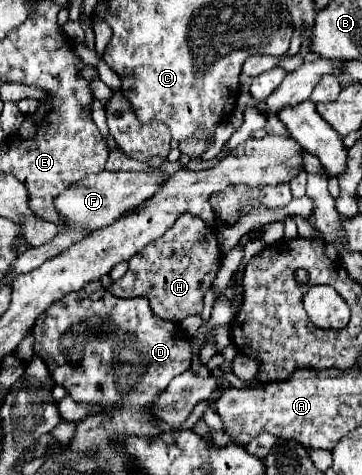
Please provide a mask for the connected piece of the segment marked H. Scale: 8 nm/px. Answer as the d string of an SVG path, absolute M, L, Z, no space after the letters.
M182 215L172 229L164 233L164 237L152 241L142 251L138 251L128 261L128 271L116 283L110 283L108 293L118 297L136 297L142 295L150 301L152 313L180 323L188 315L196 315L202 311L202 299L210 289L216 271L220 269L220 249L216 241L216 233L206 233L204 221L192 215Z

